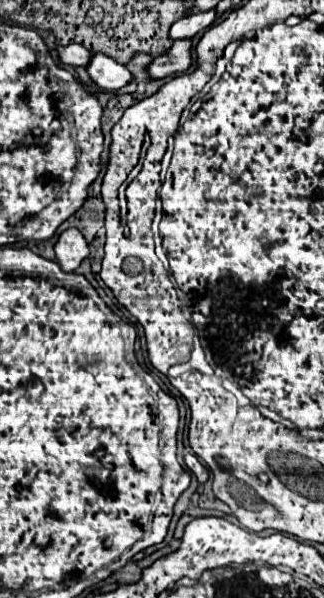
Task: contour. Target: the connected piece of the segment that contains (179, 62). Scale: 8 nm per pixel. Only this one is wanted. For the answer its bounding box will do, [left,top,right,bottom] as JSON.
[146,41,190,79]

